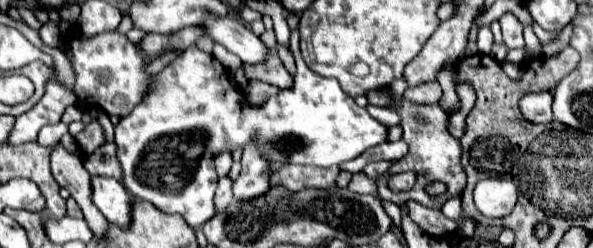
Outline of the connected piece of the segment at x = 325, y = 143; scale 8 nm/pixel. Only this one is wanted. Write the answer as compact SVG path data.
M296 29L290 37L290 49L298 68L294 75L294 87L270 97L264 107L246 103L240 89L230 83L228 69L212 53L204 53L198 47L188 47L176 61L172 61L162 73L154 77L154 83L144 101L114 127L116 155L122 167L122 185L126 191L136 199L152 203L164 213L178 213L190 227L198 227L214 217L214 191L218 181L214 171L214 157L218 151L234 151L236 147L244 149L246 143L254 141L262 155L276 165L298 163L332 167L388 141L388 127L374 119L364 107L358 107L354 99L342 91L336 79L316 75L306 67L299 44L300 34Z

